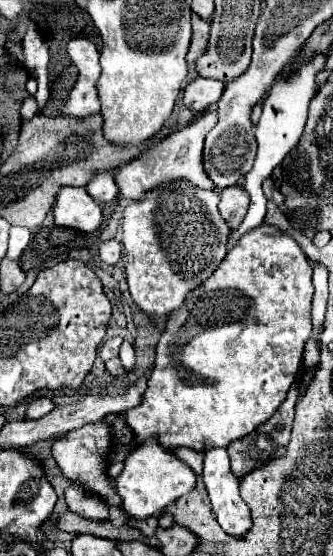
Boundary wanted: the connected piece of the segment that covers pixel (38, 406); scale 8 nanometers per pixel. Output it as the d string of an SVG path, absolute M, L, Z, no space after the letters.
M36 396L36 398L28 404L26 418L30 418L30 420L38 420L38 418L46 416L54 406L56 406L56 404L54 404L52 398L48 398L48 396Z

